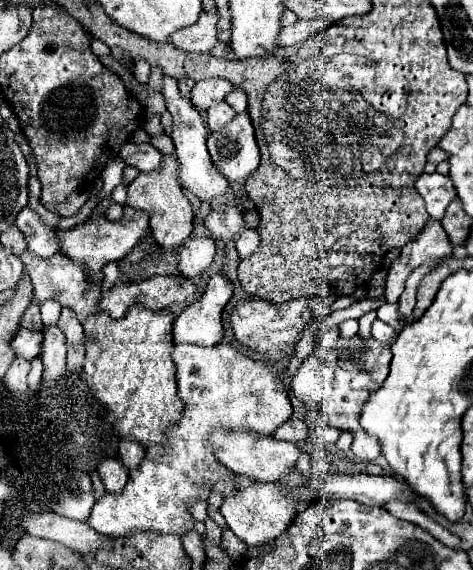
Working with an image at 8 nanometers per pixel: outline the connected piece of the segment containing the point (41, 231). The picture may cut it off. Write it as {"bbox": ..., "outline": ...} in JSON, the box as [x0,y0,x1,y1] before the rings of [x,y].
{"bbox":[16,207,58,259],"outline":[[[24,207],[18,213],[16,227],[22,231],[26,245],[28,245],[28,251],[32,255],[46,259],[46,257],[52,257],[58,251],[58,243],[56,243],[56,235],[54,235],[56,229],[42,225],[38,215],[32,213],[30,207]]]}

